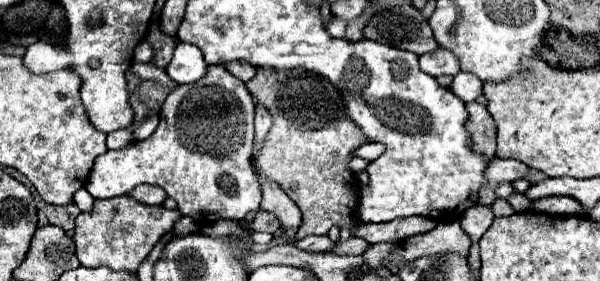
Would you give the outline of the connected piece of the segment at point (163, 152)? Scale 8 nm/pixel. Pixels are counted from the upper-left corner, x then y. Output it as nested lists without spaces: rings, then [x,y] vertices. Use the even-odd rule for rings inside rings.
[[[209,65],[205,77],[197,83],[177,85],[171,91],[161,107],[159,125],[151,137],[99,155],[93,163],[85,189],[93,195],[93,199],[109,199],[129,195],[133,187],[149,183],[165,189],[167,195],[177,201],[181,215],[207,223],[217,219],[241,221],[247,213],[257,211],[261,203],[261,189],[249,161],[253,151],[253,115],[255,103],[251,93],[245,89],[245,83],[233,77],[223,65]]]

